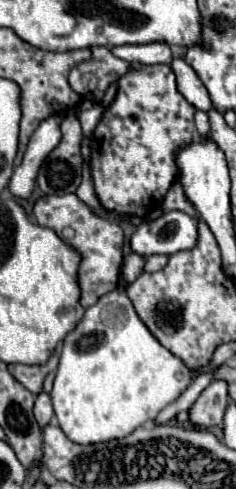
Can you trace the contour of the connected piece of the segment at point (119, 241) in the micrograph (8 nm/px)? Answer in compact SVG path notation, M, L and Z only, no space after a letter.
M77 195L41 197L35 203L33 213L41 227L53 229L63 241L67 239L67 243L71 243L81 253L83 261L81 261L81 271L79 271L79 283L81 283L81 295L83 295L81 303L85 307L95 305L103 295L111 293L117 287L119 271L123 263L123 245L125 245L123 229L117 223L111 223L91 213L91 209L83 205L77 199Z

